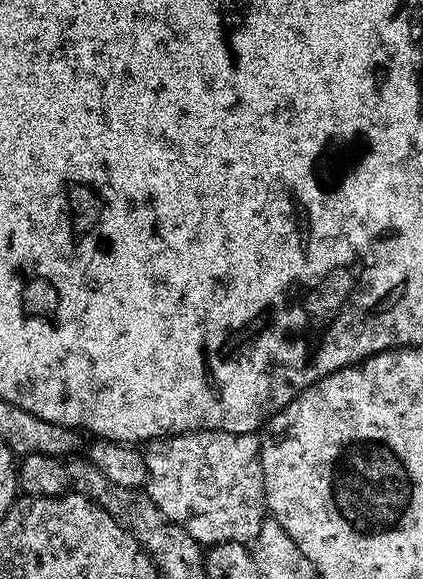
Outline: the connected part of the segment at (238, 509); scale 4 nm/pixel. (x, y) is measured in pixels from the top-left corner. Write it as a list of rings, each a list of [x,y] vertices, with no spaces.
[[[191,431],[183,435],[166,435],[163,439],[154,439],[143,451],[147,463],[147,479],[144,490],[151,497],[151,501],[155,501],[155,505],[159,505],[159,509],[163,509],[165,516],[171,521],[175,521],[183,529],[187,529],[187,533],[191,533],[191,537],[195,537],[197,542],[202,545],[212,545],[215,543],[252,544],[254,537],[259,533],[259,525],[263,525],[263,521],[267,517],[260,449],[261,440],[256,434],[236,435],[226,431]]]

